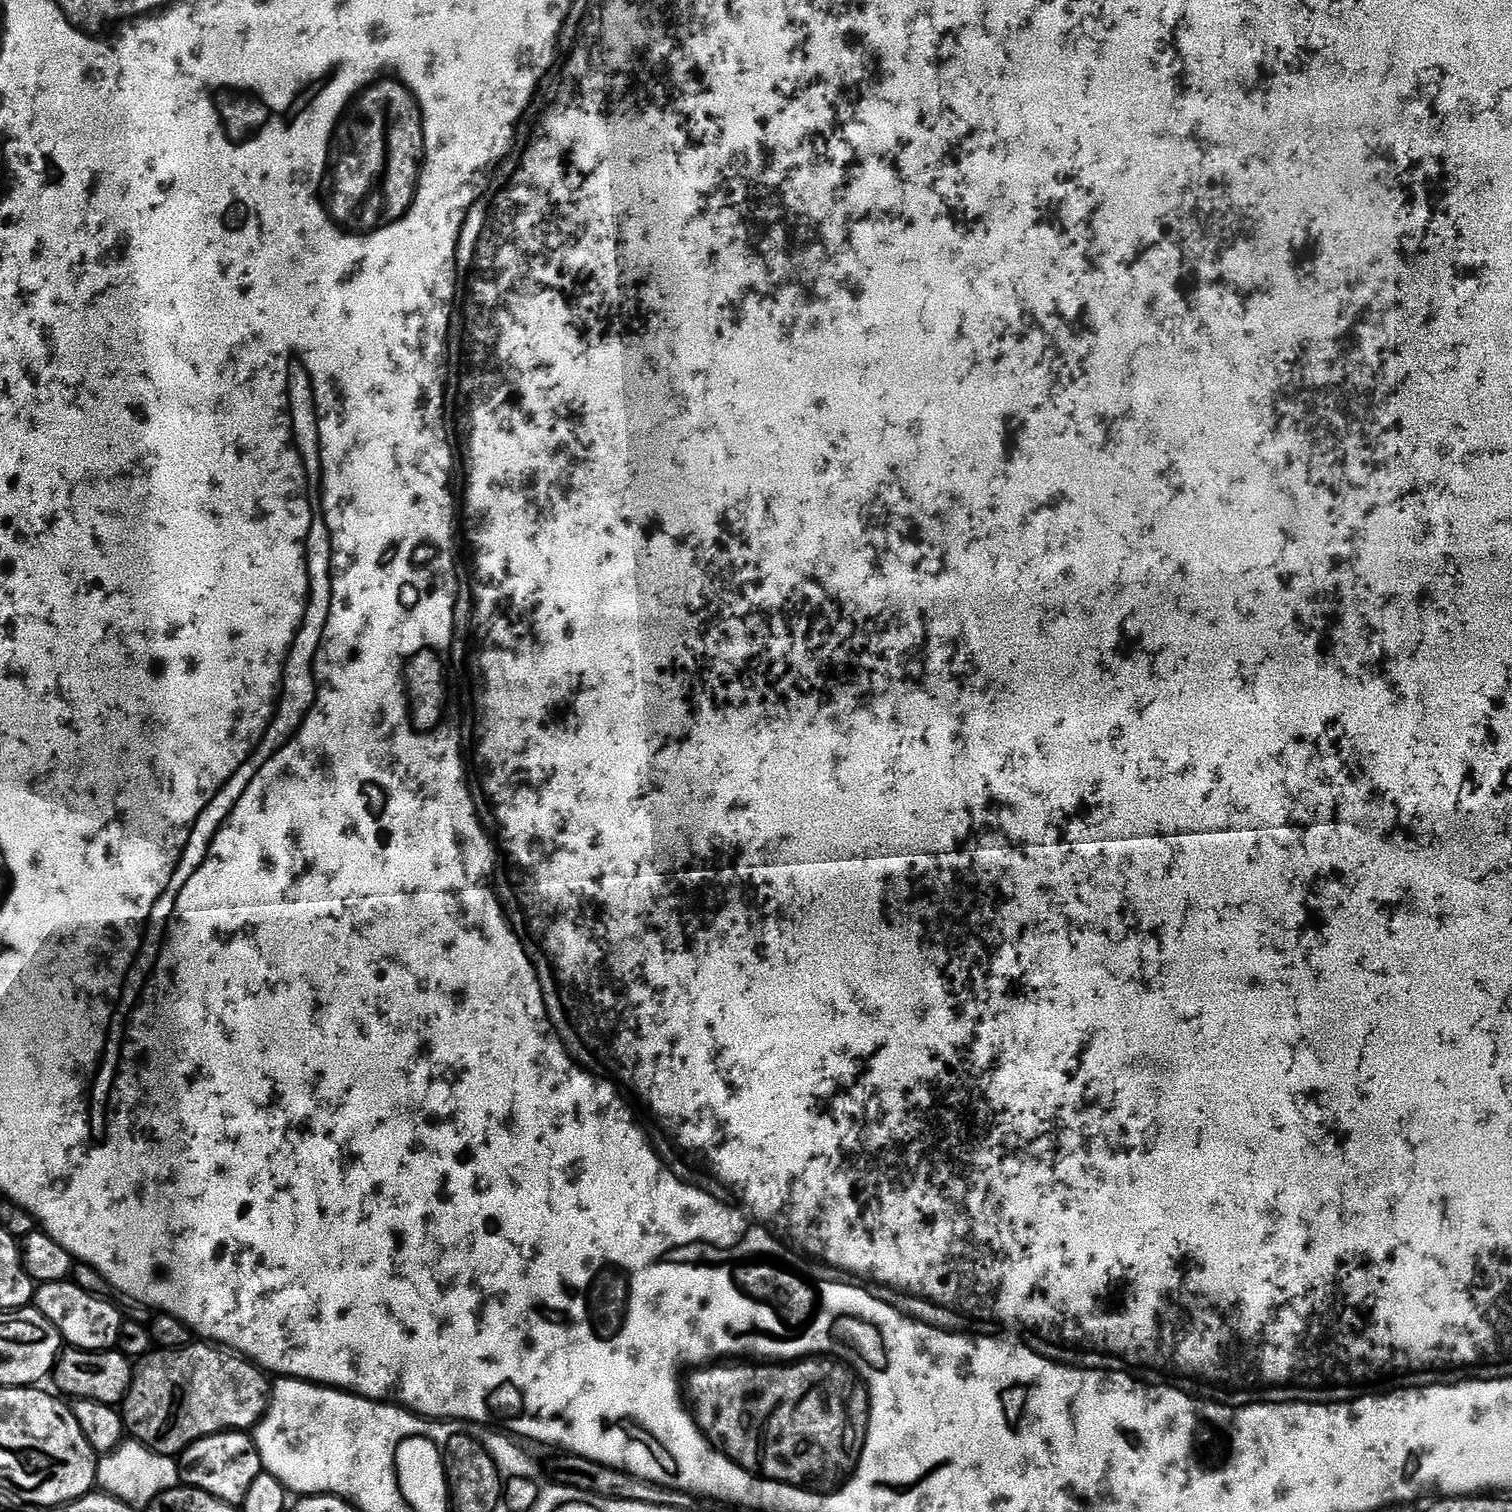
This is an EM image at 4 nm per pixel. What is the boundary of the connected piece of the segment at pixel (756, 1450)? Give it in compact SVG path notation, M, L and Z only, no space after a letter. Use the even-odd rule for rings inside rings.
M805 1358L795 1362L724 1362L719 1366L700 1366L697 1372L688 1376L686 1384L686 1400L690 1405L692 1421L704 1444L709 1451L716 1452L721 1459L732 1464L732 1468L740 1468L744 1476L752 1476L752 1480L762 1478L771 1484L789 1487L792 1492L802 1492L808 1496L831 1498L842 1494L847 1483L851 1483L857 1473L857 1462L866 1448L868 1433L868 1387L864 1385L855 1368L832 1358Z

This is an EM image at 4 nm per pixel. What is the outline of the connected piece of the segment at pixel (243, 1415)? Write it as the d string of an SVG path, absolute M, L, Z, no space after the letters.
M193 1342L185 1348L149 1351L135 1365L132 1385L122 1401L122 1415L127 1435L158 1454L179 1457L194 1442L219 1432L255 1429L264 1417L270 1399L270 1376L250 1360L208 1342Z

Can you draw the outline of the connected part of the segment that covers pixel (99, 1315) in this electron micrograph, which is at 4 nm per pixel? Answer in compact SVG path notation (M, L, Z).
M67 1279L39 1285L34 1306L56 1327L65 1345L87 1352L110 1352L119 1345L120 1331L126 1321L112 1302L111 1299L82 1290L71 1279Z

